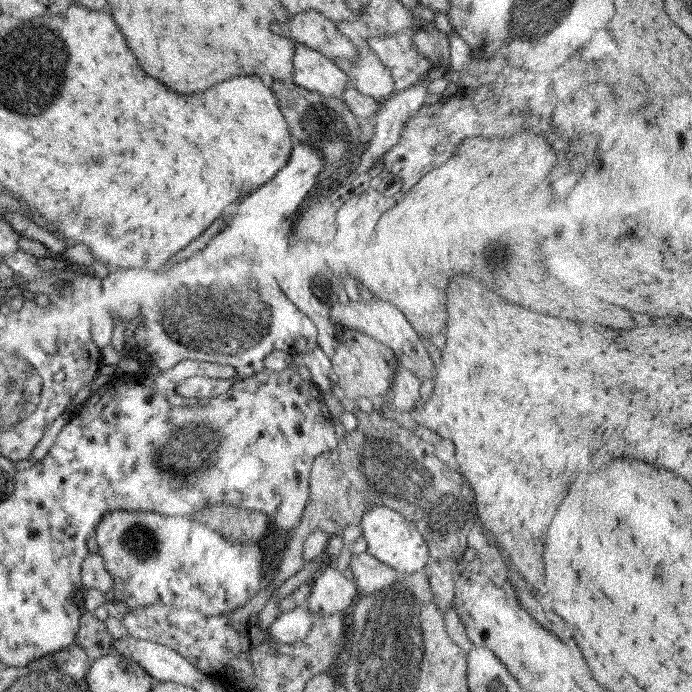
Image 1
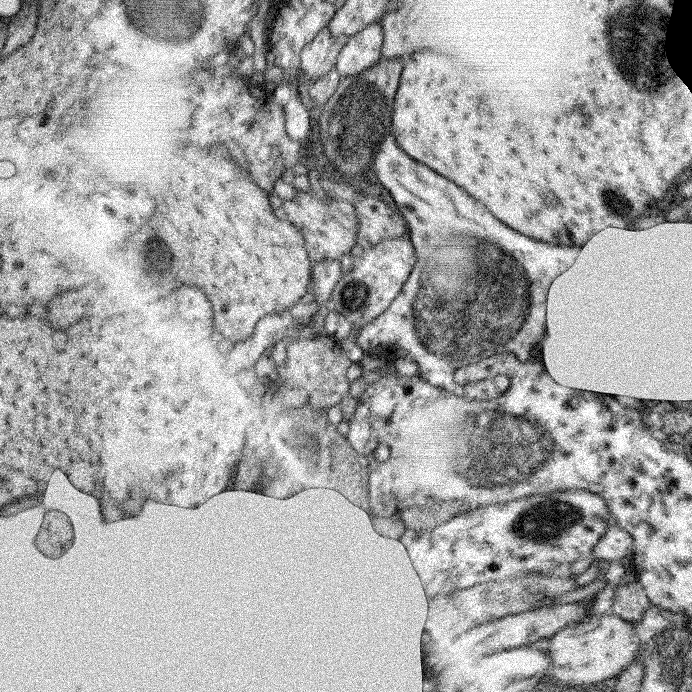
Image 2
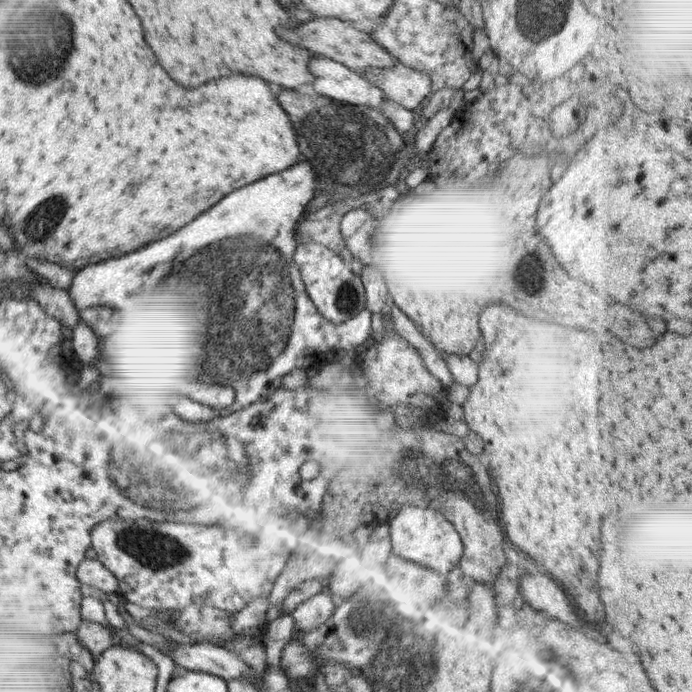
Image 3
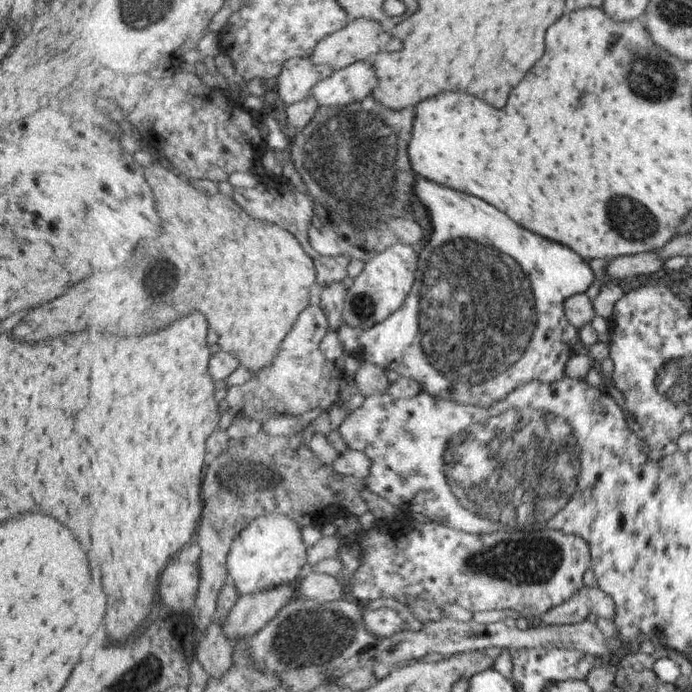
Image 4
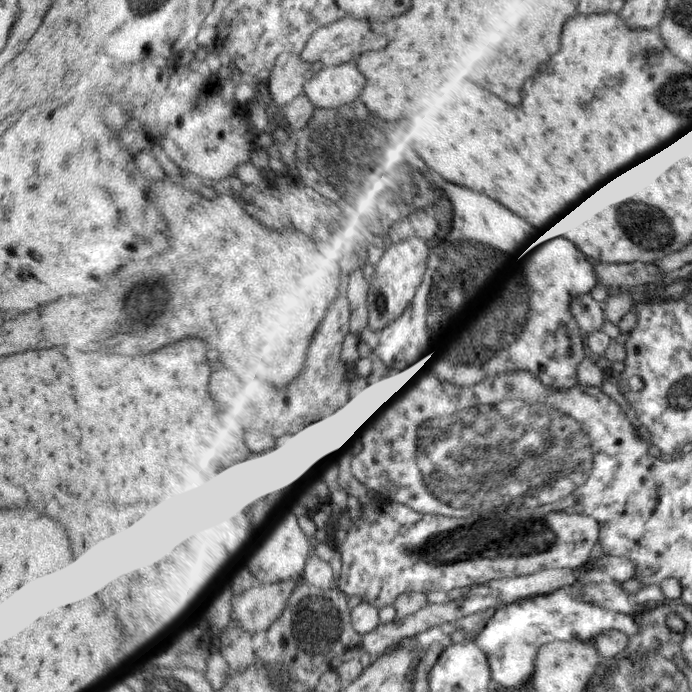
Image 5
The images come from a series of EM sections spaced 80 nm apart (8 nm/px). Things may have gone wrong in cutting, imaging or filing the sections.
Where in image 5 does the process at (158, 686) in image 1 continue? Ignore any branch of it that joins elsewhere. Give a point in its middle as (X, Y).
(462, 670)

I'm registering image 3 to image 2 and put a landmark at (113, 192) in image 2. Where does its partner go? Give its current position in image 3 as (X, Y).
(570, 202)

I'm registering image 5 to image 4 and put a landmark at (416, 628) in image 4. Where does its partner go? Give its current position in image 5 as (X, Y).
(390, 614)

